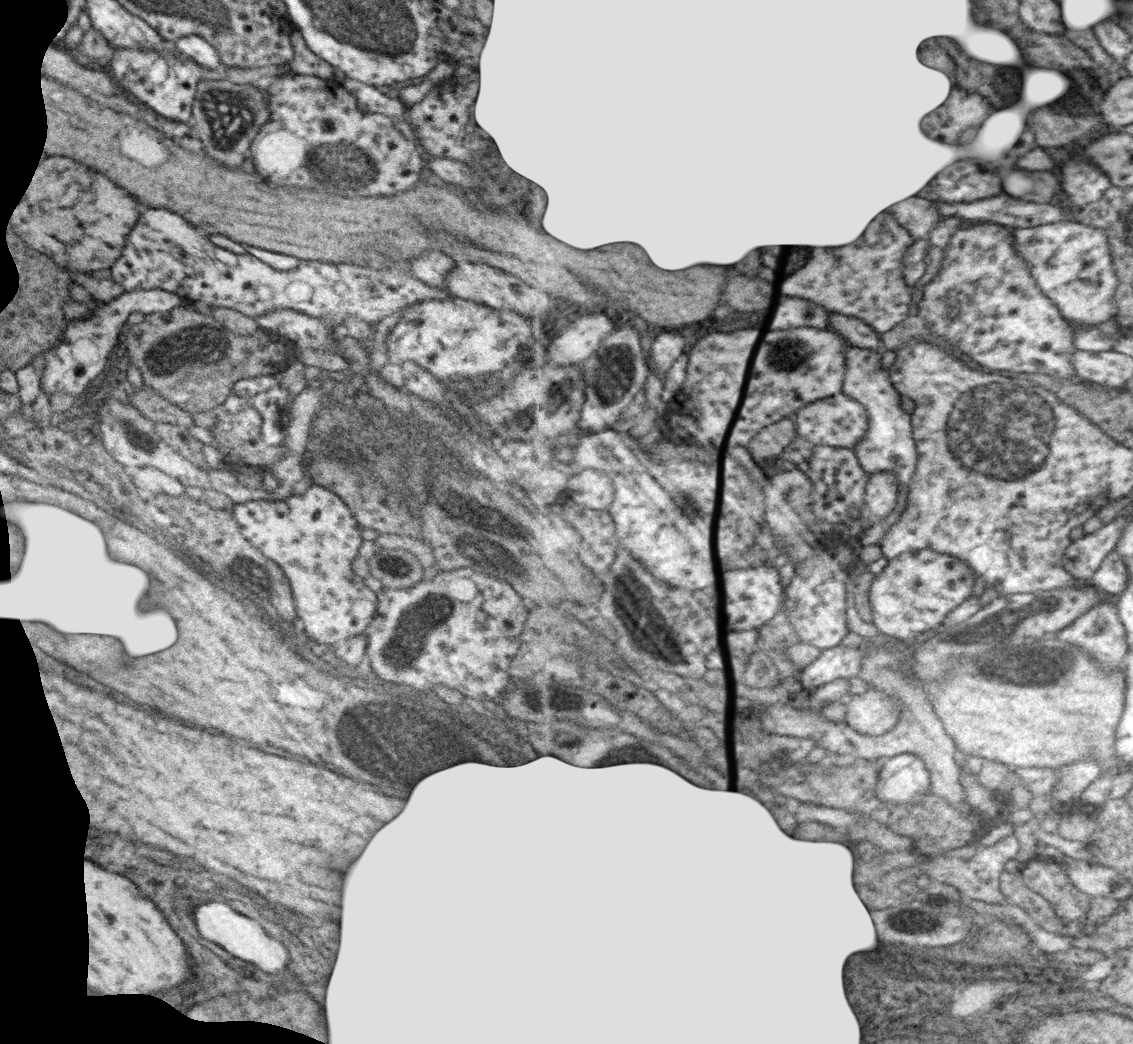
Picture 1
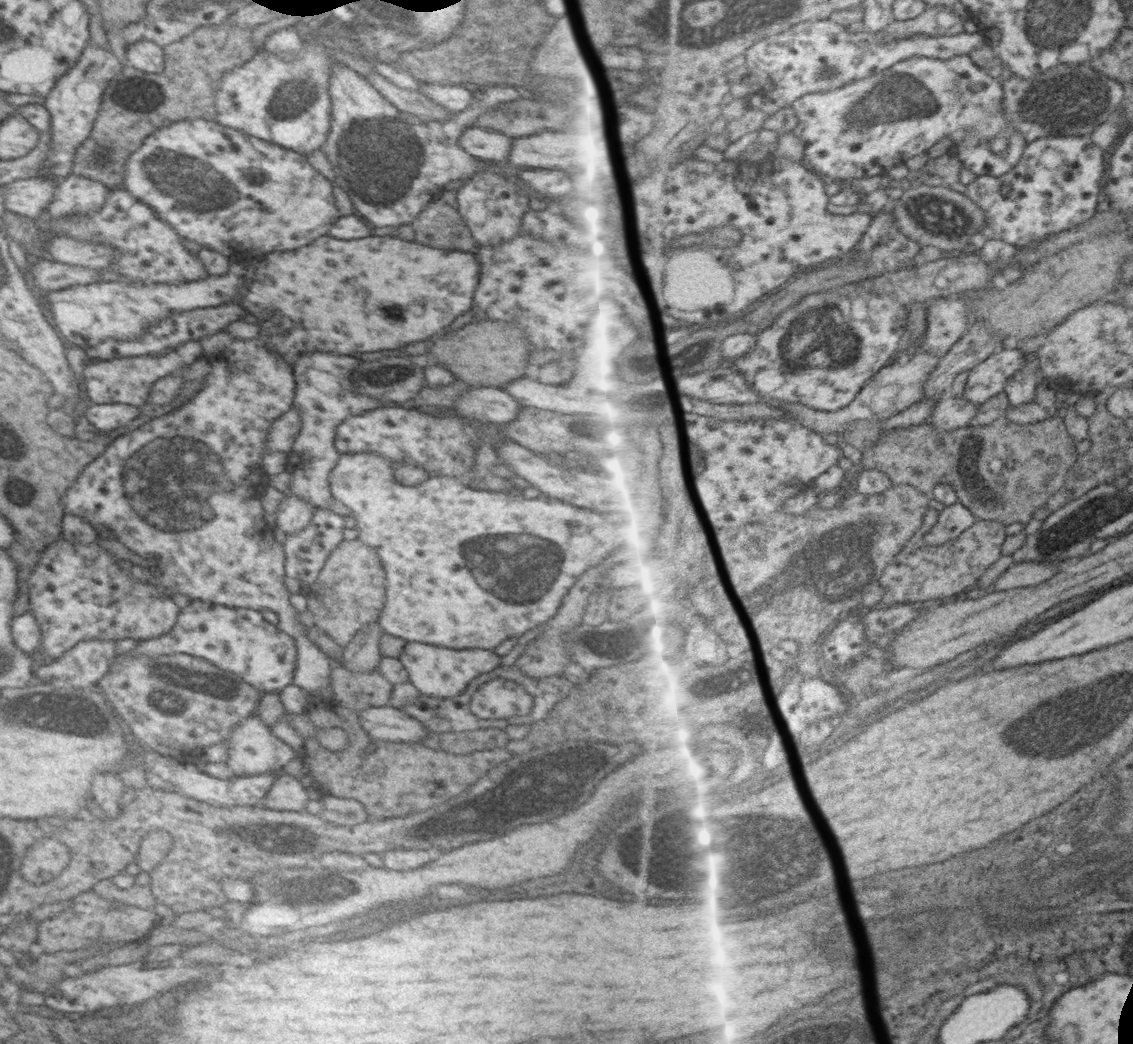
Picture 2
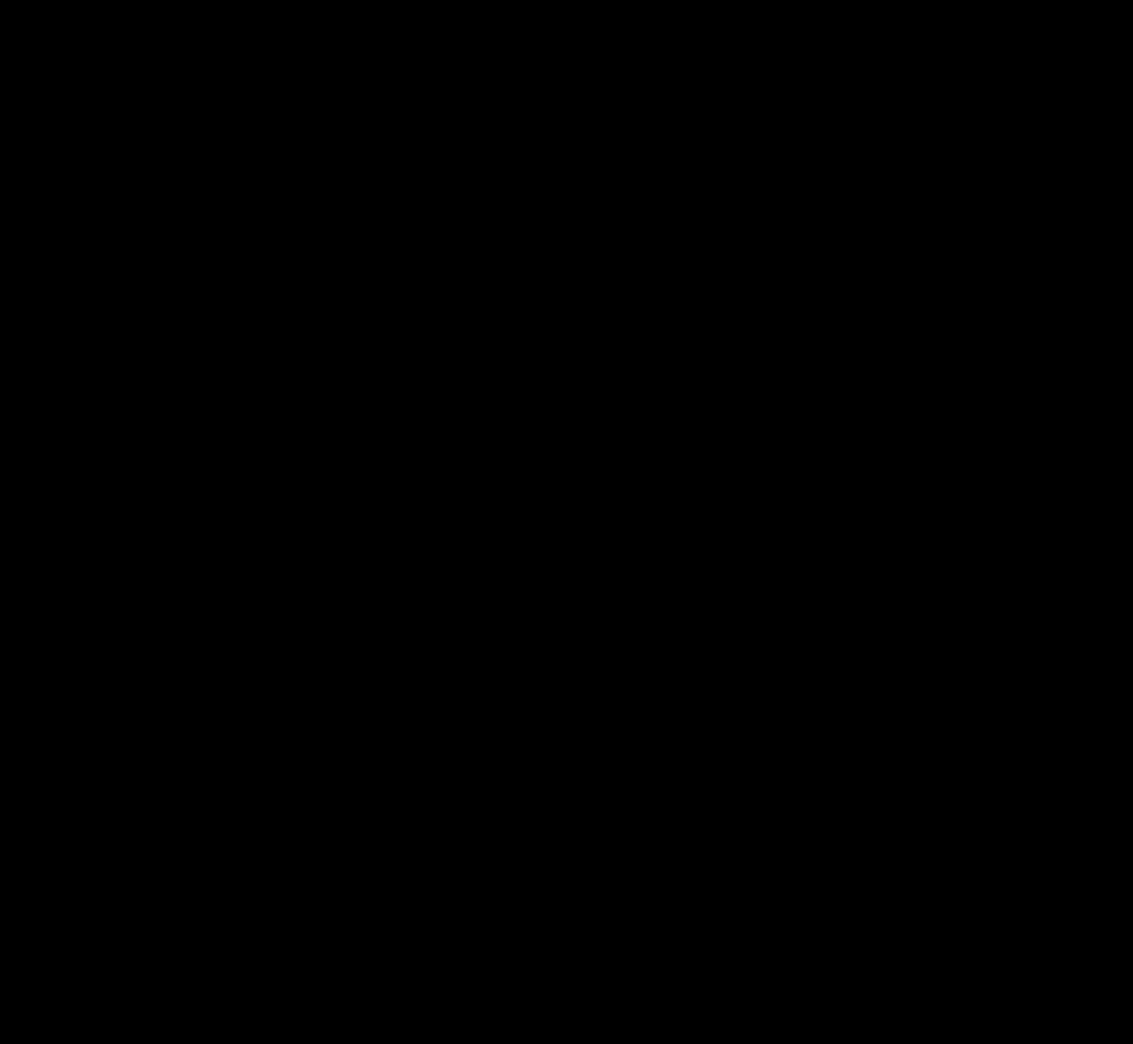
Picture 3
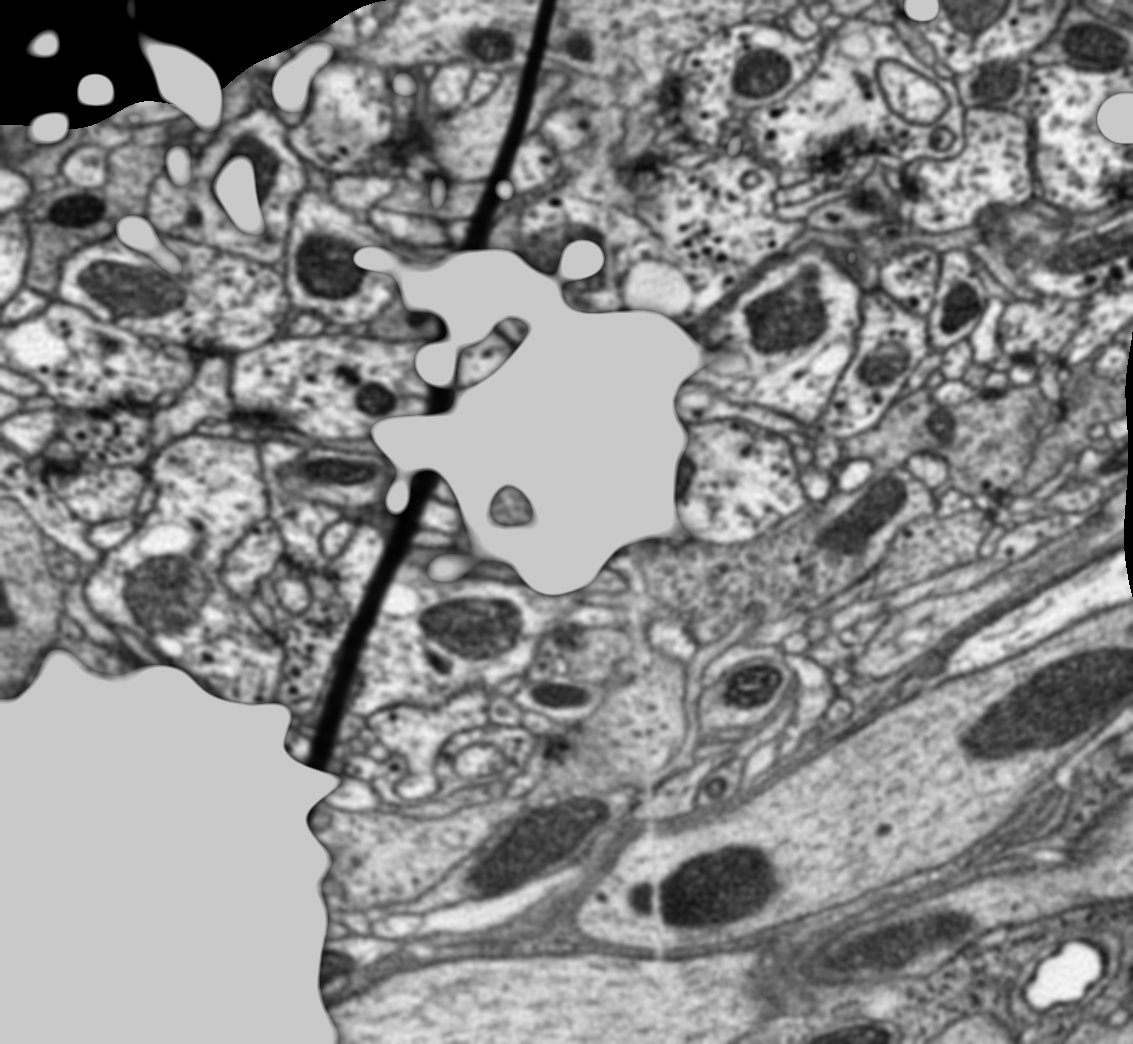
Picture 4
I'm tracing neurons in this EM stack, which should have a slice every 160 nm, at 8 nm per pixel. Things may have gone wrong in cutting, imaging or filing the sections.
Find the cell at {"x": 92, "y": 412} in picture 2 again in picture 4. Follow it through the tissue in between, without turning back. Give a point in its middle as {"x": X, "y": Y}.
{"x": 104, "y": 535}

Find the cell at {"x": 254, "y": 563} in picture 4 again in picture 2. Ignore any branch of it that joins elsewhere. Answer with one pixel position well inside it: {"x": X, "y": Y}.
{"x": 280, "y": 433}

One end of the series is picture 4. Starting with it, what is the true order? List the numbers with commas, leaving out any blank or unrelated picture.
4, 2, 1

